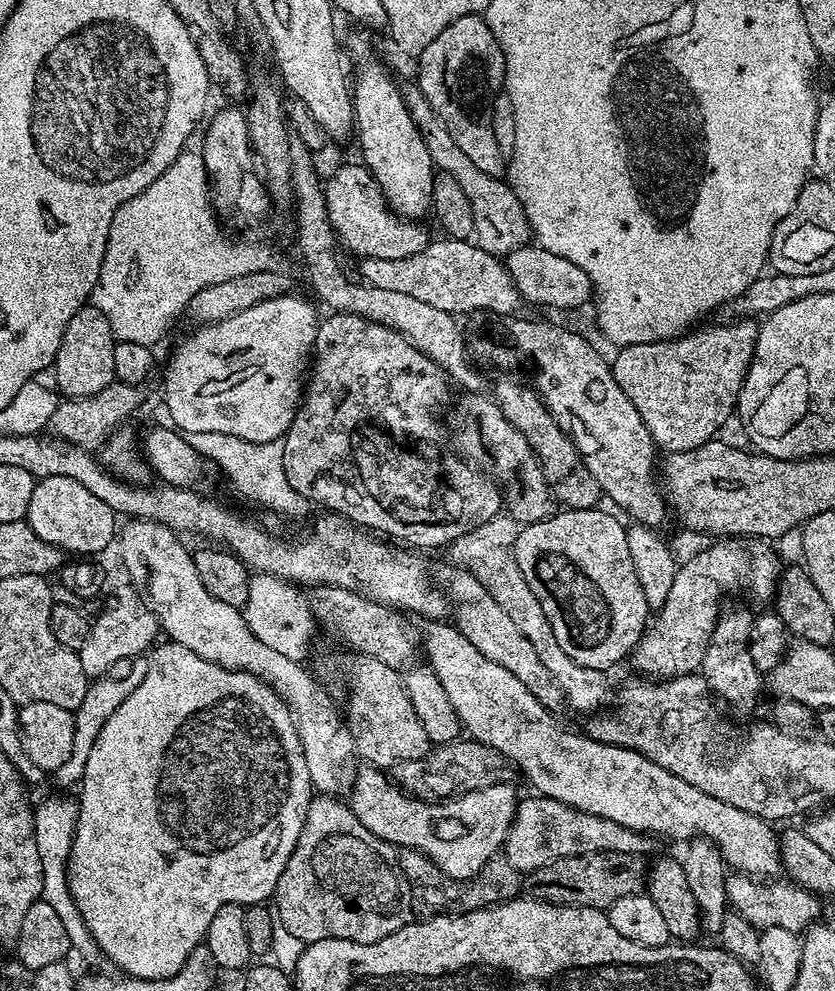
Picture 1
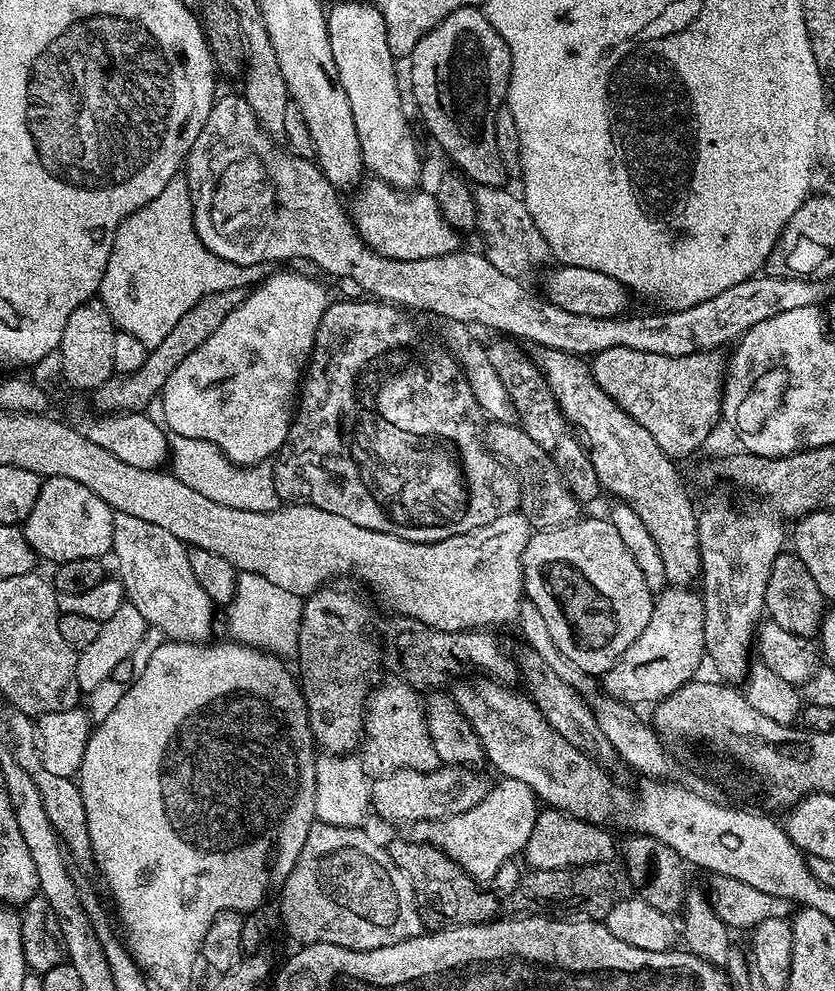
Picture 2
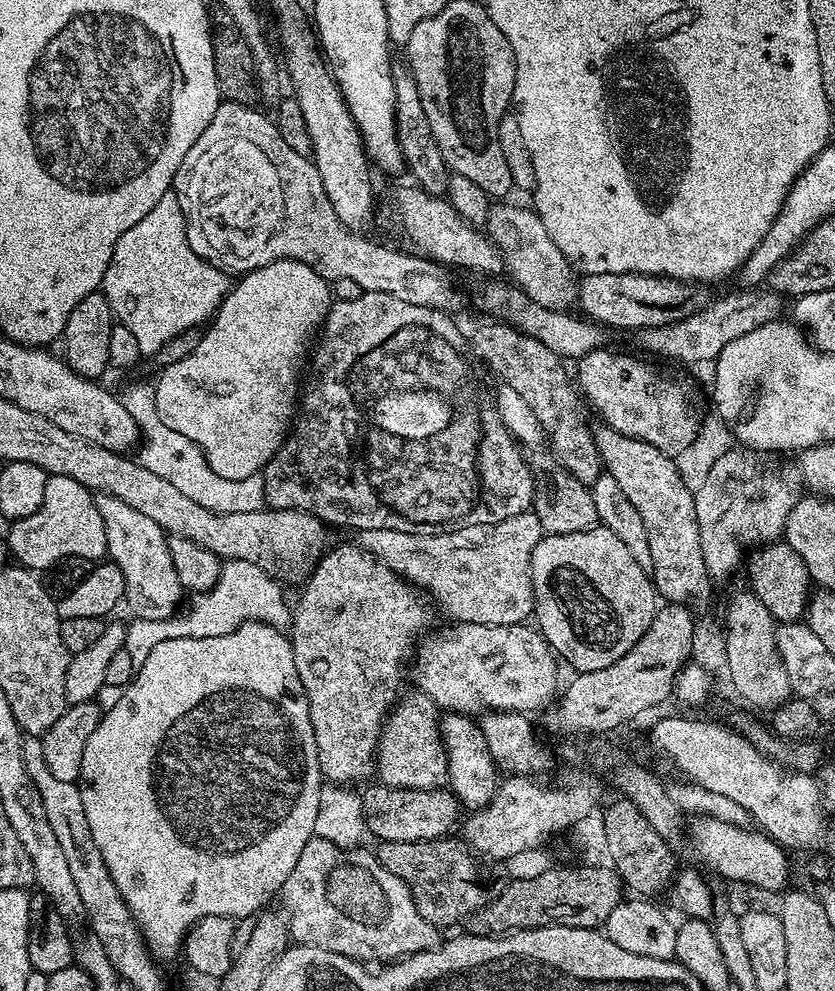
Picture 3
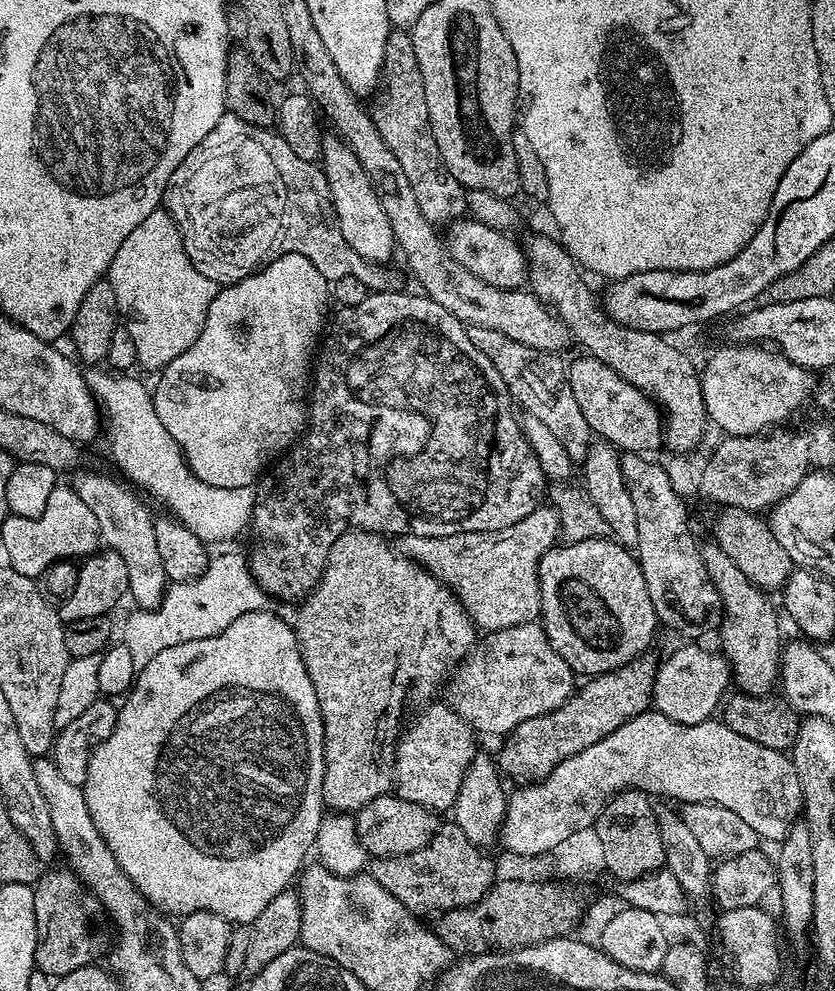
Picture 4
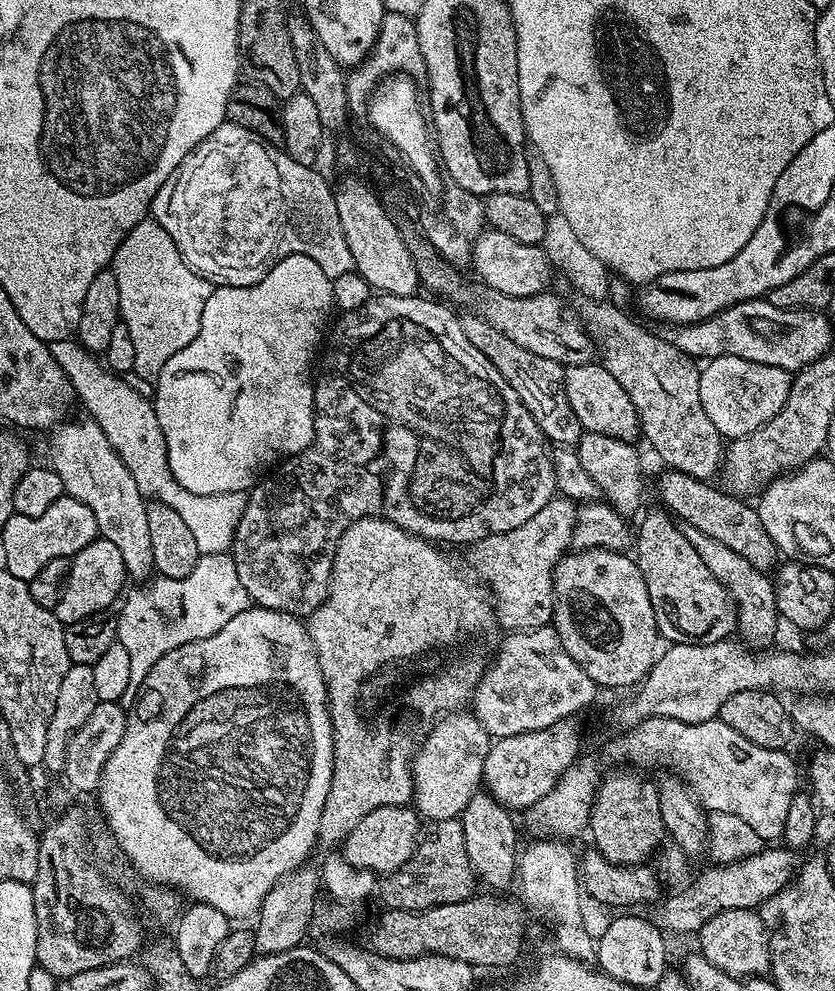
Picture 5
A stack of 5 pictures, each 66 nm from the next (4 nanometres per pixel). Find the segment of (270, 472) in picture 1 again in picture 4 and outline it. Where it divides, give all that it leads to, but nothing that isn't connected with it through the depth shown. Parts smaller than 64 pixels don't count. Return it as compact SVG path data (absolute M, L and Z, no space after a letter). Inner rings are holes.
M108 370L85 371L84 381L100 405L107 427L112 427L108 432L112 460L133 485L141 484L150 495L165 500L180 523L209 546L230 540L249 527L256 501L253 487L211 488L202 483L188 469L178 442L170 438L166 426L158 419L149 385L147 388L132 374L113 374Z

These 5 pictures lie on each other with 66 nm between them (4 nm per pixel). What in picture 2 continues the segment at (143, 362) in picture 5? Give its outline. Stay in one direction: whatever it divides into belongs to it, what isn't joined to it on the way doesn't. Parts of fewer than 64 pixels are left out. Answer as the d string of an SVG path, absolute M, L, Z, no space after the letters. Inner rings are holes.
M177 178L170 181L166 188L152 202L144 208L139 208L134 214L126 217L118 227L114 234L114 246L110 250L110 258L106 262L106 274L102 274L102 282L100 283L100 291L98 298L106 306L106 310L110 310L110 318L116 324L119 331L126 334L134 334L134 338L141 340L146 347L153 348L158 346L158 342L162 342L162 338L166 338L166 334L170 334L170 330L174 330L174 325L178 323L178 318L182 318L182 314L186 314L188 310L200 301L204 296L209 296L215 292L222 290L232 290L234 288L244 288L245 286L255 286L268 279L274 271L272 264L250 264L242 266L241 264L231 264L222 258L215 256L210 250L204 248L204 243L198 238L196 227L192 221L192 199L188 193L188 181L184 178Z

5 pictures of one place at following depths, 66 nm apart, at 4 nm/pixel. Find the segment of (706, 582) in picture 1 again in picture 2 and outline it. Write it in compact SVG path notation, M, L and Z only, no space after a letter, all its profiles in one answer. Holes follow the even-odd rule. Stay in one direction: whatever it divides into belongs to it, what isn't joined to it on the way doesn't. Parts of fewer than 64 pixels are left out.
M668 586L655 597L650 614L642 634L626 649L626 654L602 677L602 688L607 695L622 703L633 706L649 704L655 706L693 679L692 664L696 664L705 655L704 650L704 602L699 591L688 586Z

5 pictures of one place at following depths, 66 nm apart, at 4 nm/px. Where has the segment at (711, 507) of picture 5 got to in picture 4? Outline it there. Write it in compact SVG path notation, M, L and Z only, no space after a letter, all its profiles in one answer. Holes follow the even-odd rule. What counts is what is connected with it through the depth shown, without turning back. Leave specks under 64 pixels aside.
M723 507L714 522L713 541L733 559L738 570L755 585L767 592L783 589L792 576L795 564L773 534L771 525L759 514L741 507Z

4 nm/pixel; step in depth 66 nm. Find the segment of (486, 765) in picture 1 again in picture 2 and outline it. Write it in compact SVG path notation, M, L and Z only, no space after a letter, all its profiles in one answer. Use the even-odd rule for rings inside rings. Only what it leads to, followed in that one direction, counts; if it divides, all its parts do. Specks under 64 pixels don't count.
M444 766L435 772L403 768L371 781L371 807L382 819L393 820L396 824L412 826L417 820L445 820L447 816L457 816L482 802L486 783L476 774L471 768L459 766Z

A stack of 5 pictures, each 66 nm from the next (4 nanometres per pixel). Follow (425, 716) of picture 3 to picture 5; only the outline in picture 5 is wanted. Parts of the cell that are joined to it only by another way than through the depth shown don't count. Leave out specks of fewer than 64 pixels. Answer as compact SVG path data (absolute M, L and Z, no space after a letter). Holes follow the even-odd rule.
M461 710L440 717L424 737L412 762L415 811L428 822L459 818L470 798L481 791L489 747L489 734L476 715Z

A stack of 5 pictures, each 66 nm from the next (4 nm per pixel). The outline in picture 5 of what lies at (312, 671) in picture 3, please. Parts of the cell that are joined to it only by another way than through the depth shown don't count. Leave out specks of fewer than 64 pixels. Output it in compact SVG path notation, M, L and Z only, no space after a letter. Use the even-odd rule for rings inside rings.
M364 516L354 522L338 538L336 553L332 563L332 581L328 587L328 597L307 617L310 642L316 651L318 666L328 691L328 713L332 719L332 737L334 738L334 762L330 778L330 794L326 794L326 806L322 806L319 843L343 845L354 826L372 810L382 806L407 805L413 799L412 762L424 739L432 731L433 724L442 716L467 709L473 703L480 680L488 671L494 653L502 643L502 629L496 618L496 610L489 593L475 579L467 580L460 568L443 552L443 547L433 541L425 540L412 532L402 530L394 522L380 516Z

